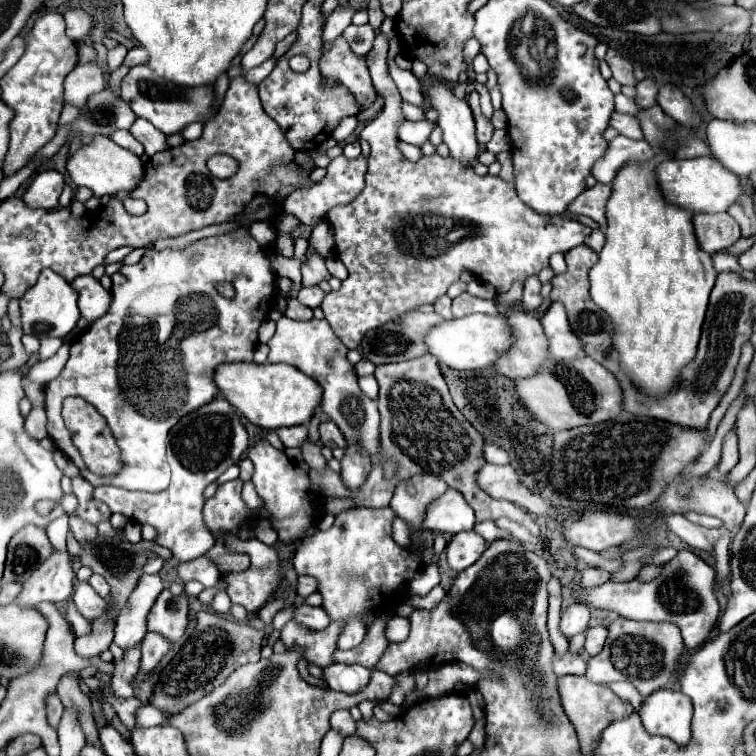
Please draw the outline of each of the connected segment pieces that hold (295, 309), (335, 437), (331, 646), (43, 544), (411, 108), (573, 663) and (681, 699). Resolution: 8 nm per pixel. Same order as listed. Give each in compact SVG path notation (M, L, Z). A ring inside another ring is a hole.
M290 298L290 300L288 300L286 316L288 316L288 318L294 318L294 320L310 320L310 318L312 318L312 308L300 304L296 298Z
M332 420L322 422L318 432L320 432L320 442L324 446L328 446L328 448L346 448L346 440L344 440L342 432L338 430L338 426L332 424Z
M288 622L282 630L282 642L288 650L300 652L310 664L326 668L334 664L338 634L340 634L340 624L336 622L332 622L328 628L320 632L304 630L298 624Z
M24 526L8 544L4 580L24 582L54 552L46 532L38 526Z
M402 101L401 108L406 119L411 121L420 121L425 119L424 111L410 103Z
M566 652L564 656L554 656L552 660L552 668L556 676L564 676L564 674L584 674L586 672L586 660L582 658L582 654L572 654Z
M670 688L656 690L644 698L638 714L650 734L664 734L676 744L690 740L692 702L682 692Z

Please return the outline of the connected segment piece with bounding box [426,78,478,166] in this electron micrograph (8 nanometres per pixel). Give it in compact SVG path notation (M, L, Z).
M432 78L426 96L438 112L438 126L444 132L444 144L450 148L450 156L460 160L464 166L472 166L472 160L478 156L478 142L468 102L456 98L450 84L436 78Z

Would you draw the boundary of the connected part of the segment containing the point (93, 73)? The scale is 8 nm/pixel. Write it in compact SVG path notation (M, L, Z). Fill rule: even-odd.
M96 62L78 64L64 82L64 104L82 108L88 98L106 88L104 72Z

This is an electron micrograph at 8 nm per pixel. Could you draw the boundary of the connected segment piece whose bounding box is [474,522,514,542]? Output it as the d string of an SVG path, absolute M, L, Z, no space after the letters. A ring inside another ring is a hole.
M478 522L478 524L474 526L474 532L482 534L486 542L492 542L492 540L496 540L496 538L508 538L508 540L514 540L514 538L510 536L510 532L498 528L494 522Z

